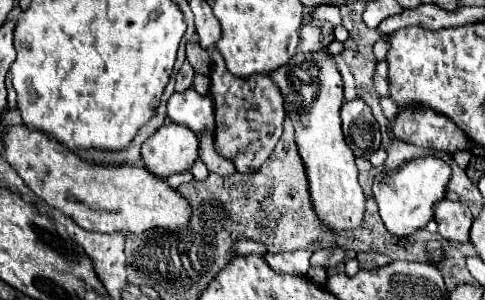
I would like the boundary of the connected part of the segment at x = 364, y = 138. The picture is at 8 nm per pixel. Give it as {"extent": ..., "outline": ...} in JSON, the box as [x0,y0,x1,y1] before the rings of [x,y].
{"extent":[341,99,381,157],"outline":[[[353,99],[341,107],[343,135],[357,157],[369,157],[381,143],[379,125],[363,99]]]}

